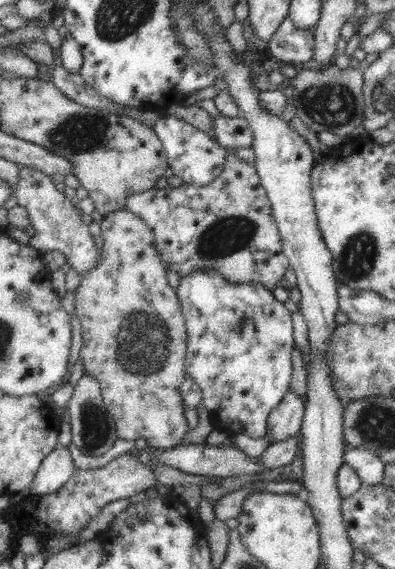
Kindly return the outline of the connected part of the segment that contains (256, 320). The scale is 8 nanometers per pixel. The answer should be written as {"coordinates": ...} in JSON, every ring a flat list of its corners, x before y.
{"coordinates":[[213,270,193,271,180,278,177,287,177,296,180,300,182,315,186,322,188,334,186,344,186,357,184,373,185,378,190,378,201,389,202,403,207,408,209,420,215,429,226,432,229,438,236,434,247,434,251,438,266,436,267,419,270,414,276,413,278,404,290,391,290,378,292,375,292,352,294,351,292,312,273,296,273,291,265,288,262,283,248,282,247,284,231,284,221,274]]}

